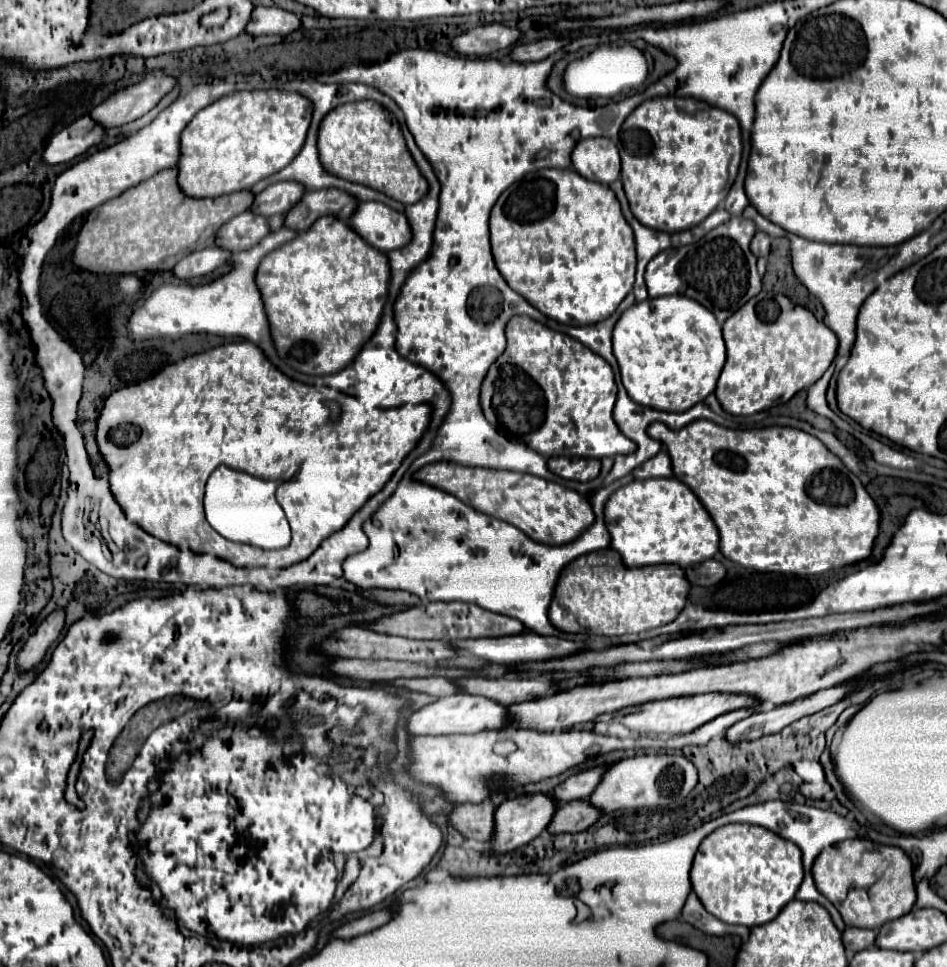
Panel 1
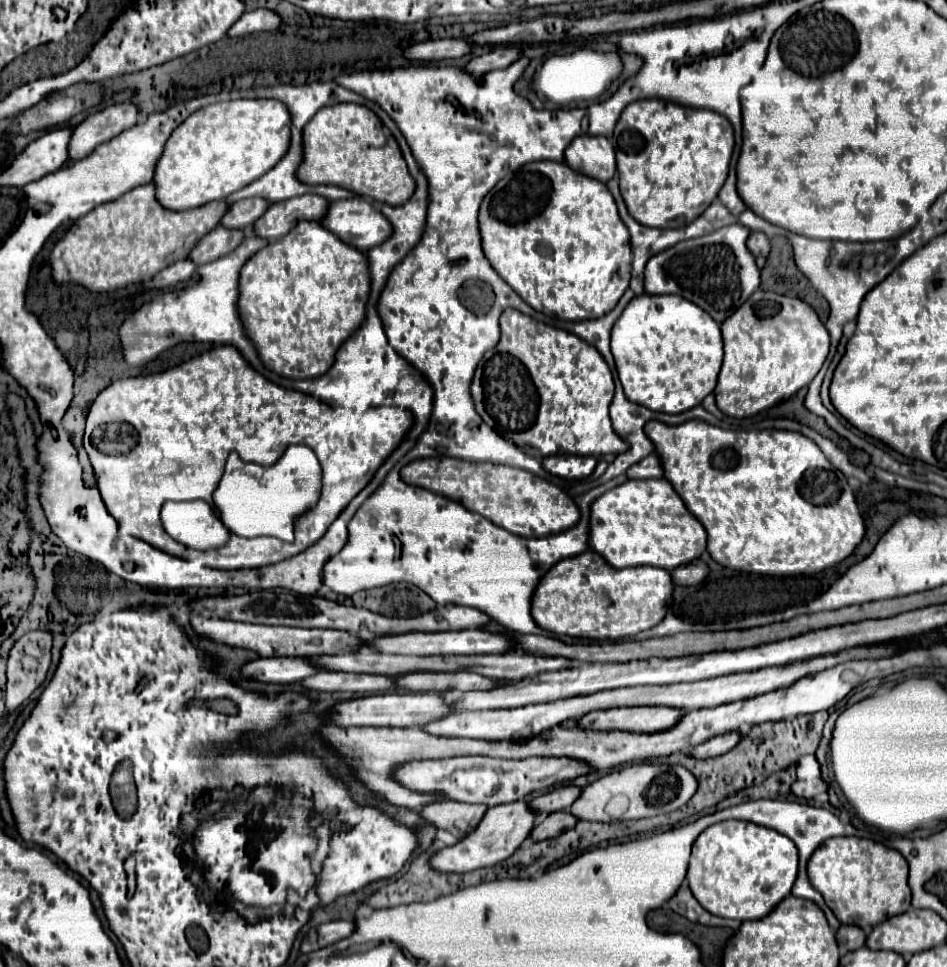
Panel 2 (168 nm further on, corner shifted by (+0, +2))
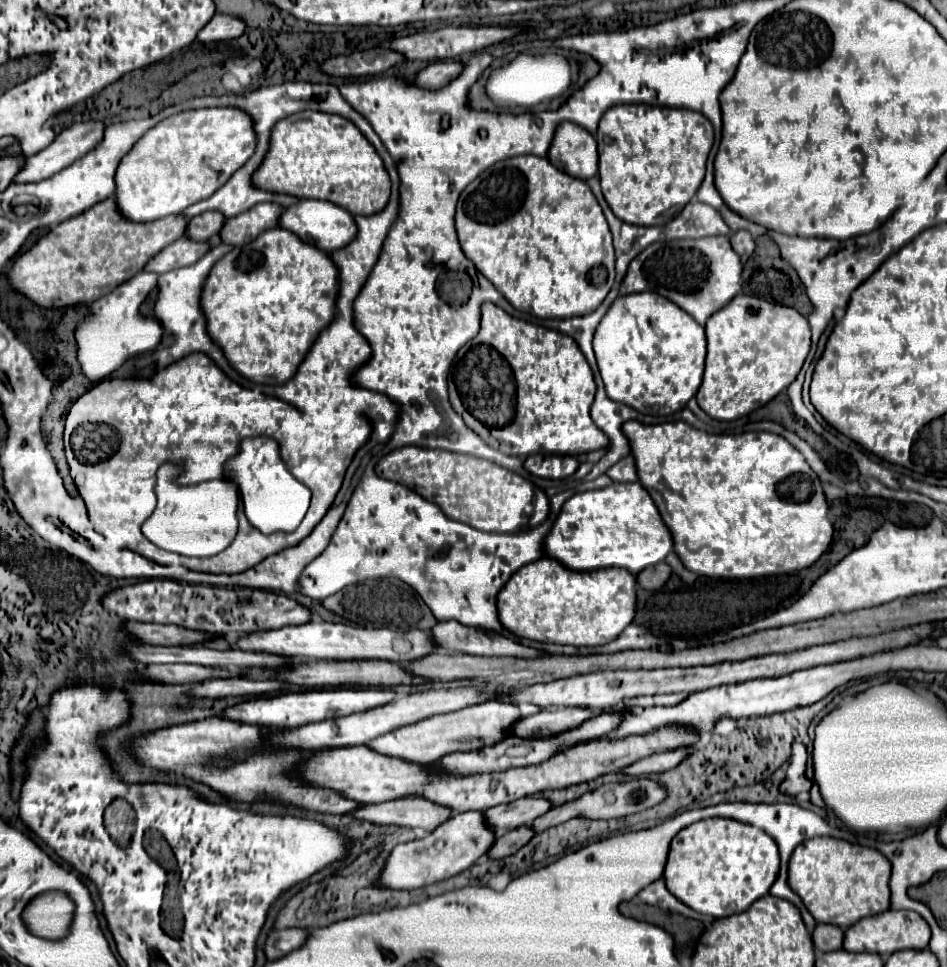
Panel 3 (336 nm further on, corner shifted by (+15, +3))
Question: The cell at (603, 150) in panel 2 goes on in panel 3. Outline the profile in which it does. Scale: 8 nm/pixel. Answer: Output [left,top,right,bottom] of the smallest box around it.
[548,122,598,180]

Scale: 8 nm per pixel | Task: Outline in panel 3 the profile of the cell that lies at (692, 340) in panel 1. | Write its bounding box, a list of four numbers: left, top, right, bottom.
[594,292,706,416]

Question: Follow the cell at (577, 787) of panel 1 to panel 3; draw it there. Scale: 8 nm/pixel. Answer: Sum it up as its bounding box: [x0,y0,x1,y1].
[484,796,550,832]

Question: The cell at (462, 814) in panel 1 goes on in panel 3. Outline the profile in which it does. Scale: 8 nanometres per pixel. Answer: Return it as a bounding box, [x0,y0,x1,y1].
[352,798,452,832]

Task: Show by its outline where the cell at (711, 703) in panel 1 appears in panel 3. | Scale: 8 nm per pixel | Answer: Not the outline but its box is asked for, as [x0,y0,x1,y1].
[512,708,596,738]

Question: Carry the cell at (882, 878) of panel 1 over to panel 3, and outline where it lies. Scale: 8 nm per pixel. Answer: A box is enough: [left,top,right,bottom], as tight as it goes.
[788,838,890,928]

